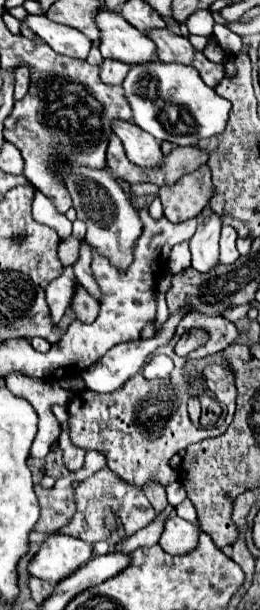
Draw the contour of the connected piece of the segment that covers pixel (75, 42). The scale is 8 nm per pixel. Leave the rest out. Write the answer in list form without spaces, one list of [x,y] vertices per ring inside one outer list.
[[[26,16],[24,20],[42,40],[46,40],[54,52],[60,52],[64,56],[70,58],[86,58],[88,50],[92,48],[92,40],[86,38],[84,34],[80,34],[74,28],[68,26],[60,26],[52,20],[48,20],[46,16]]]

